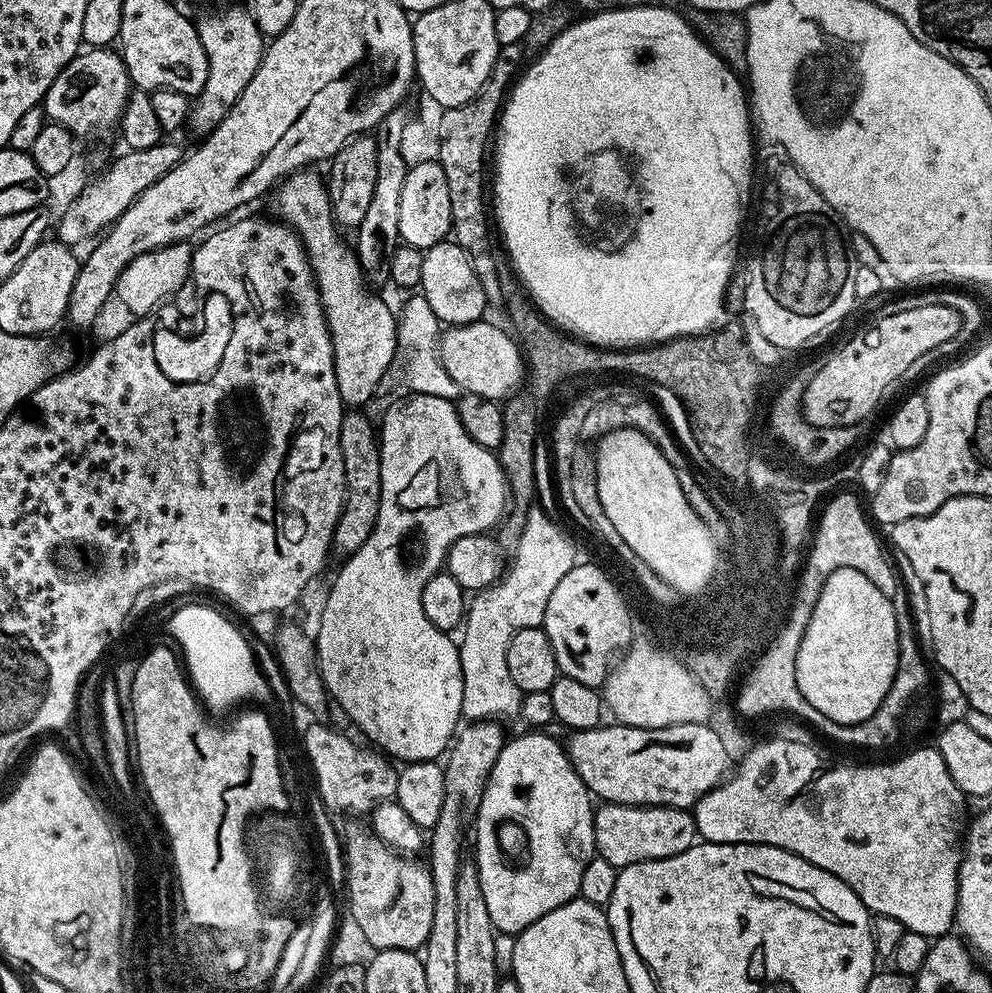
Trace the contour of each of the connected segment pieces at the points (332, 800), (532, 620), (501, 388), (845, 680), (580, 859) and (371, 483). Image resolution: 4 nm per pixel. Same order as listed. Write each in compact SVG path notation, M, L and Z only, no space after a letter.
M320 722L316 728L309 723L302 734L308 738L308 749L312 752L312 759L315 760L317 772L320 774L314 782L315 791L324 800L328 810L333 813L364 812L368 814L383 800L391 800L395 797L397 769L387 755L372 750L372 753L367 756L350 737L328 728L327 723L324 722Z
M534 505L527 507L528 512L522 534L516 544L514 565L512 563L509 565L499 582L489 588L483 588L469 599L469 607L462 628L464 634L462 638L460 637L459 650L463 672L461 715L470 722L493 719L502 722L505 722L504 720L515 723L519 721L523 692L520 687L515 685L514 678L510 678L506 659L510 640L514 638L514 634L518 630L538 628L543 625L550 595L578 560L573 542L561 532L540 507Z
M481 318L472 324L445 327L440 338L440 361L464 392L504 402L523 380L525 383L526 361L519 343L498 325L487 324L486 321Z
M839 568L831 572L822 586L821 596L814 606L813 617L806 626L805 636L800 640L796 659L798 690L815 710L820 710L835 723L861 724L880 706L894 682L899 662L898 619L892 598L882 594L870 578L853 568Z
M528 730L525 736L516 736L505 743L502 754L498 754L498 762L494 762L492 772L488 775L488 782L484 785L484 793L480 799L480 807L475 809L476 816L476 856L474 863L478 866L478 874L482 878L482 895L486 898L486 906L490 913L490 922L494 922L497 933L512 932L519 934L525 932L538 918L550 914L550 910L558 910L558 906L569 904L577 899L582 886L582 873L586 866L597 855L596 839L594 838L594 800L588 787L578 778L574 766L570 762L565 745L560 744L544 730Z
M352 410L347 413L344 417L344 424L340 427L340 438L342 441L342 447L344 449L344 487L346 489L346 495L344 497L344 513L340 515L340 520L336 523L336 533L332 535L332 547L338 553L341 552L341 557L347 558L352 556L362 546L362 542L366 542L366 538L370 538L370 534L374 530L374 522L376 521L376 515L378 514L378 506L380 505L380 449L378 447L378 432L372 424L363 416L363 411Z

